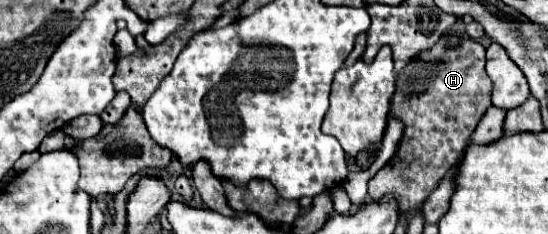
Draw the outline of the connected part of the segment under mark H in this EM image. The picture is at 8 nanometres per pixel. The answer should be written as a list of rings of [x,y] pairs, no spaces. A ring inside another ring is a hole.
[[[442,35],[432,49],[422,51],[418,57],[408,61],[404,69],[400,69],[400,73],[396,75],[396,91],[390,101],[390,117],[402,121],[404,131],[392,159],[382,169],[378,169],[376,175],[368,181],[368,195],[372,201],[378,201],[380,197],[390,193],[396,197],[400,213],[414,215],[422,207],[426,197],[438,187],[442,177],[456,165],[478,121],[492,105],[490,101],[492,81],[484,69],[486,65],[484,55],[486,55],[486,47],[466,35],[462,35],[460,43],[454,47],[448,45],[448,35]]]

